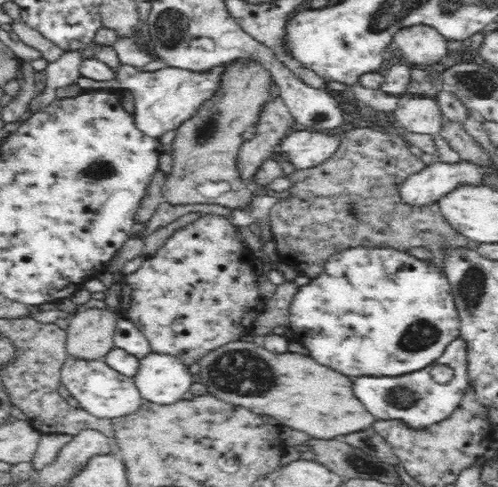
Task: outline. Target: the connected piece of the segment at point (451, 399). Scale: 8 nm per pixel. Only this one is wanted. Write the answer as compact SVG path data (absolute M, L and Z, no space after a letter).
M460 336L454 339L432 366L407 373L406 377L354 378L358 397L366 409L382 421L396 420L416 432L441 424L456 413L469 389L466 345Z

